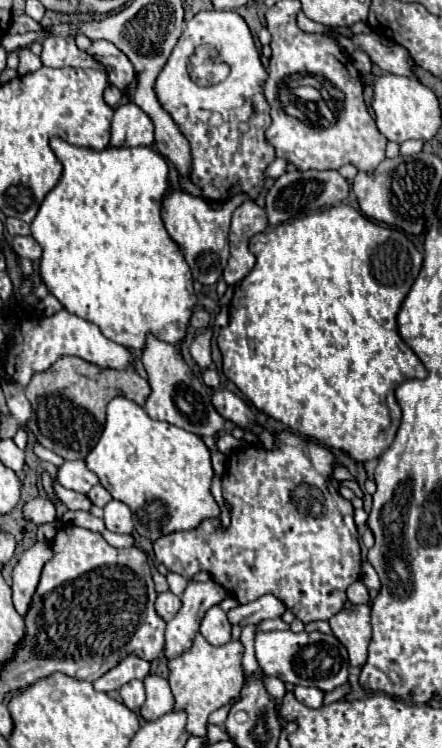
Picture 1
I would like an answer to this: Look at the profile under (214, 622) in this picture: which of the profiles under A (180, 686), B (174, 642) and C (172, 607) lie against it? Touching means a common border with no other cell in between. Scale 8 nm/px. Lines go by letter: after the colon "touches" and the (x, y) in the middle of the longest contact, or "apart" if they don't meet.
A: touches (212, 643)
B: touches (204, 615)
C: apart

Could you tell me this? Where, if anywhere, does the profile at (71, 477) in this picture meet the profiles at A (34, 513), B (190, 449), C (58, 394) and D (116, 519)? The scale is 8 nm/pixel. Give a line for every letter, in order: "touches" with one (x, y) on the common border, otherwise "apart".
A: apart
B: touches (91, 471)
C: touches (75, 459)
D: apart

